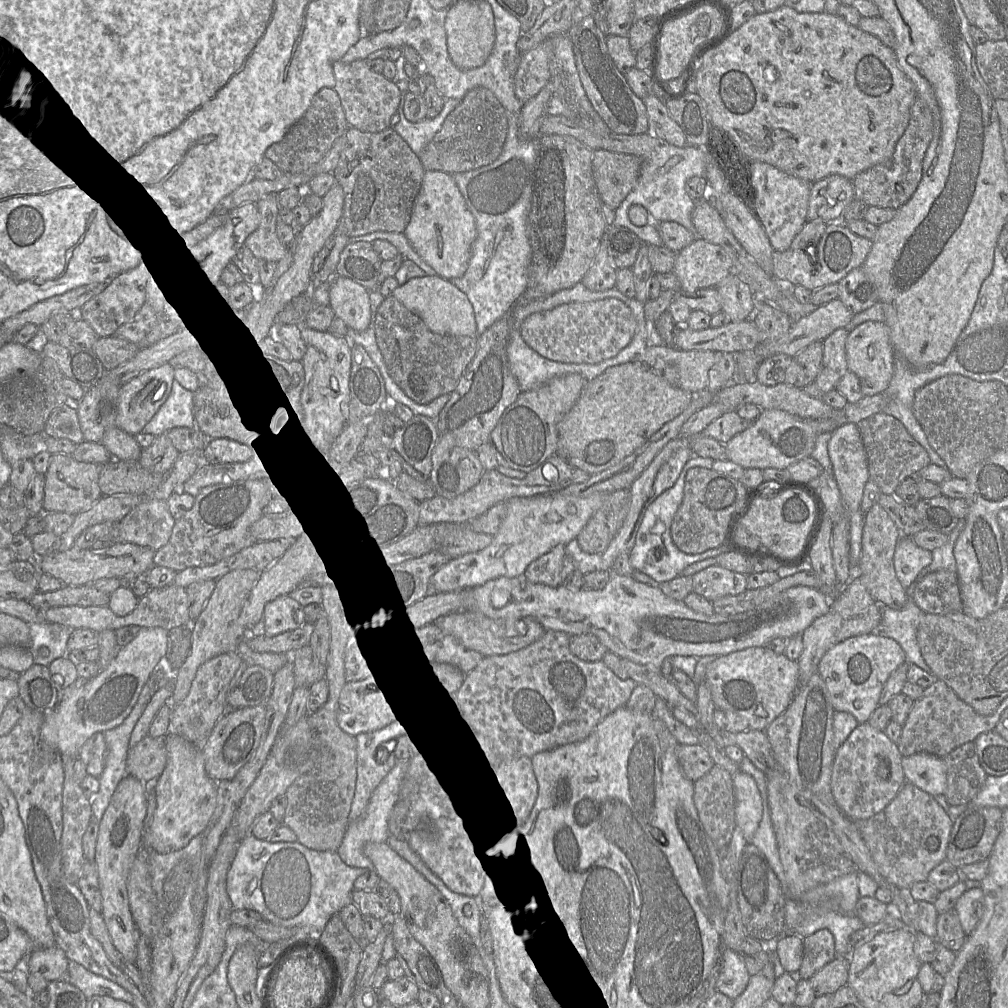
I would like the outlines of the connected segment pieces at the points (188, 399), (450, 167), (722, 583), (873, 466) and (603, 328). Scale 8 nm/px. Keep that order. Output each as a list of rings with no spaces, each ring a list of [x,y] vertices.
[[[174,380],[169,397],[144,426],[142,433],[158,437],[176,427],[195,428],[193,405],[194,393],[183,388]]]
[[[484,87],[470,90],[446,117],[441,129],[418,156],[423,168],[448,174],[486,166],[502,153],[508,130],[508,115],[496,96]]]
[[[718,564],[697,572],[692,580],[692,591],[711,602],[747,590],[747,575],[725,569]]]
[[[881,412],[861,420],[856,426],[867,455],[869,480],[879,487],[882,494],[892,495],[902,481],[930,464],[925,448],[913,439],[896,418]]]
[[[615,298],[572,302],[532,313],[519,328],[523,340],[540,356],[573,364],[596,364],[616,356],[630,343],[636,329],[637,323],[631,309]]]

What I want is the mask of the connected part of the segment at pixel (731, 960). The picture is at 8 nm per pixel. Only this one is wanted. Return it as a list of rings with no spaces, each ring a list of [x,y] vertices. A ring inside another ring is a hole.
[[[723,948],[716,990],[734,1000],[746,988],[750,975],[747,972],[743,955]]]

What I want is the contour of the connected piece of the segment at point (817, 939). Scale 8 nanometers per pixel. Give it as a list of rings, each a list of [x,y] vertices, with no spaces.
[[[828,929],[818,930],[803,939],[803,959],[799,969],[802,979],[809,980],[835,957],[834,937]]]

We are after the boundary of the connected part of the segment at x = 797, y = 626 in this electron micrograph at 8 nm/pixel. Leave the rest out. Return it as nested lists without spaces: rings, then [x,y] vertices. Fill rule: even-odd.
[[[613,568],[608,571],[610,580],[606,584],[606,586],[601,590],[587,590],[587,589],[580,589],[580,590],[570,590],[562,585],[557,587],[550,587],[544,584],[533,584],[522,577],[516,578],[507,578],[507,577],[498,577],[496,579],[492,579],[480,585],[478,587],[472,589],[465,589],[470,590],[473,593],[475,598],[475,610],[468,610],[468,611],[479,611],[485,616],[492,618],[492,619],[520,619],[520,618],[530,618],[538,623],[545,629],[545,630],[554,630],[554,631],[562,631],[569,636],[573,635],[582,635],[582,634],[592,634],[596,636],[599,641],[607,648],[608,652],[612,652],[619,656],[620,658],[626,658],[631,660],[637,664],[645,665],[650,670],[661,670],[663,661],[668,657],[673,656],[694,656],[697,658],[705,657],[705,656],[723,656],[730,654],[735,651],[740,651],[750,647],[761,647],[765,646],[771,640],[782,637],[789,639],[795,635],[802,634],[805,629],[807,629],[817,618],[827,614],[830,610],[830,599],[829,597],[821,590],[814,589],[807,586],[795,586],[791,587],[783,592],[777,594],[776,596],[766,600],[756,608],[732,615],[732,616],[722,616],[719,614],[714,613],[711,616],[707,616],[702,613],[697,613],[690,609],[688,606],[684,604],[682,601],[676,601],[668,596],[666,596],[660,588],[651,587],[646,584],[638,582],[633,576],[623,576],[619,575],[614,572]]]

